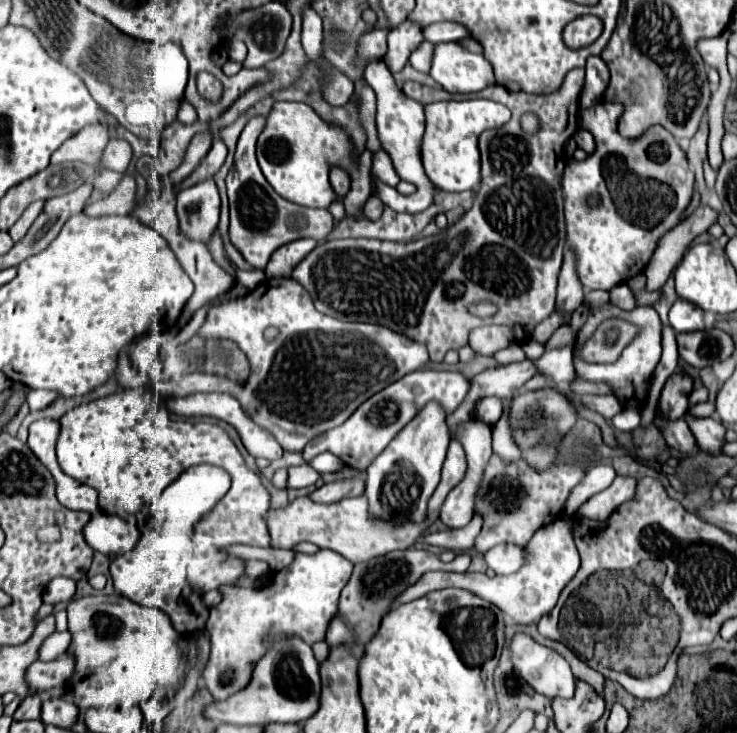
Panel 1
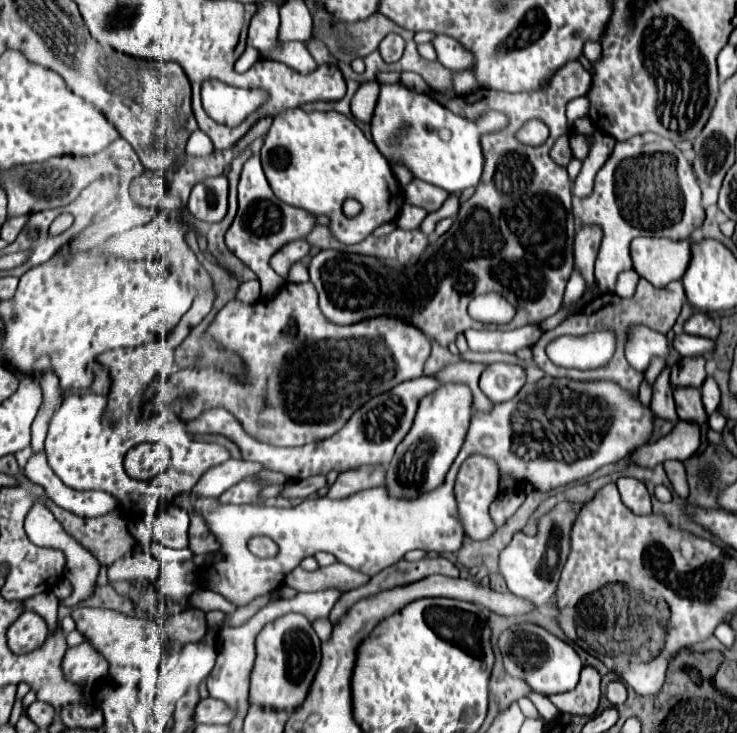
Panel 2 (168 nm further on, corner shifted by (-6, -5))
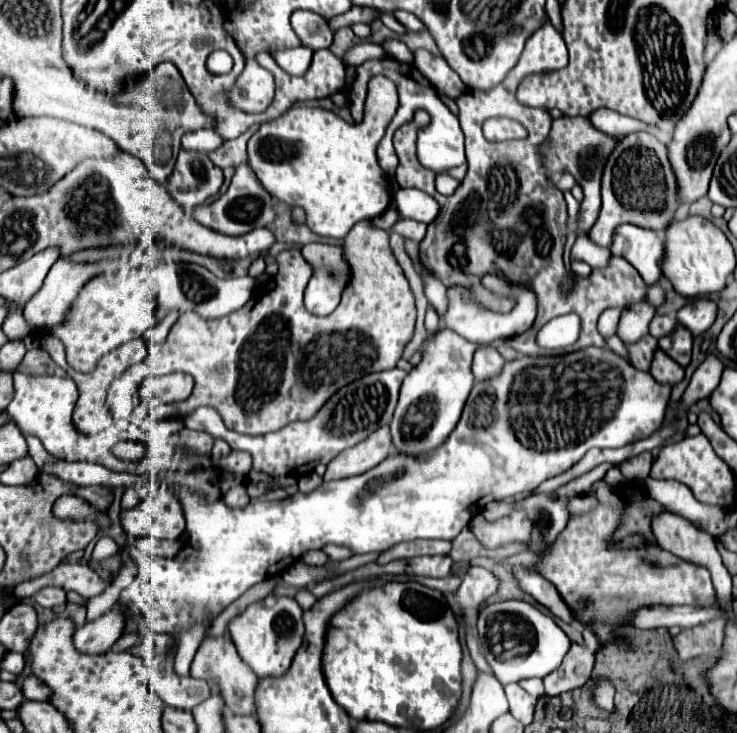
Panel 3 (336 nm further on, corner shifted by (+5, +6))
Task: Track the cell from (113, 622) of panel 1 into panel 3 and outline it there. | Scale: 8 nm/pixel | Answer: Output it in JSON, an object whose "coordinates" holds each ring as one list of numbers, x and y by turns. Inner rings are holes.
{"coordinates":[[46,587,42,591,38,591,34,595,36,603,40,603,42,607,56,607,56,605,64,605,66,603,66,593,64,589,56,589,56,587]]}

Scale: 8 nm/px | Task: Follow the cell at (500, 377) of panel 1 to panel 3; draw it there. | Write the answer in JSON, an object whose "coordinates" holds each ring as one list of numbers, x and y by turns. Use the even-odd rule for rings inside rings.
{"coordinates":[[482,347,474,353,474,363,472,363,474,379,486,381,486,379,498,377,504,365,506,365,506,359,494,347]]}

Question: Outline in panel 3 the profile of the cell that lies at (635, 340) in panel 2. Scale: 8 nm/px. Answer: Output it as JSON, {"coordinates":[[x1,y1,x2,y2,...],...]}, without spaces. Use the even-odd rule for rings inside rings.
{"coordinates":[[606,309,606,311,600,315,598,329,600,329,600,335,602,335,602,337,612,337,612,335,616,335,620,315,622,315,622,309]]}

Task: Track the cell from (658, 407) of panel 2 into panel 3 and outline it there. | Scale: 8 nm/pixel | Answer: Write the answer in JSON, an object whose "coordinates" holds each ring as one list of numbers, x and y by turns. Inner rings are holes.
{"coordinates":[[644,337,644,341,638,341,636,345,630,345,628,351,630,351,630,361,632,361,632,365,634,365,636,369,648,373,656,349,658,349,658,341,656,341,654,337]]}

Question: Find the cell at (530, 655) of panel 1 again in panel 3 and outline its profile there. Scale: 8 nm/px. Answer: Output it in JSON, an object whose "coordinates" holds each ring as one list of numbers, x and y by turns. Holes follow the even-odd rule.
{"coordinates":[[500,601,482,609,478,615,478,637,490,667,502,685,530,677,542,679,550,675,560,667,570,649,570,639,552,621,552,617,524,601]]}

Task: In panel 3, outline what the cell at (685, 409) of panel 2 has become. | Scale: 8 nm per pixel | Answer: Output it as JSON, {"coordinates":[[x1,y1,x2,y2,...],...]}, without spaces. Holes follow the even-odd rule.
{"coordinates":[[660,349,656,351,656,361,652,363,650,373,662,385,678,385,684,379,684,367,676,365,676,361,672,361]]}

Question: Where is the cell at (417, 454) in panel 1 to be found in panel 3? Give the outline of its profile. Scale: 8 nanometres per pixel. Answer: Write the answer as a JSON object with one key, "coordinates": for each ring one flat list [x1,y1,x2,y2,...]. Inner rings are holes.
{"coordinates":[[440,329,430,337,428,343,422,345,424,357,404,379,400,401,390,423,392,445,398,453,404,453,408,457,422,457,448,439,460,421,464,403,474,385,470,363,476,349,476,343,466,341,450,329]]}

